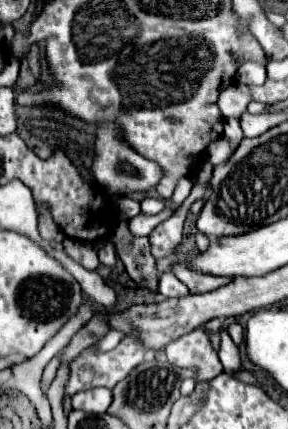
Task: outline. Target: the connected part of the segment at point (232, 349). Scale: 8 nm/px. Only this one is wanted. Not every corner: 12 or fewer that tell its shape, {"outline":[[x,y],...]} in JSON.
{"outline":[[220,328],[218,356],[224,370],[242,370],[238,348],[224,328]]}

